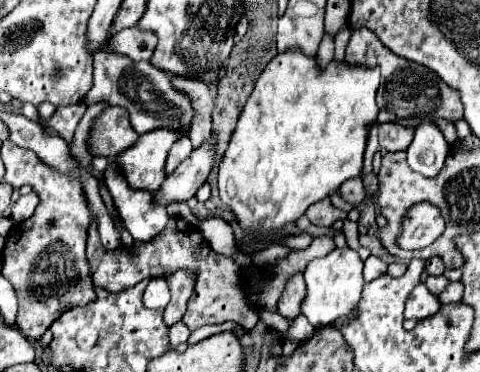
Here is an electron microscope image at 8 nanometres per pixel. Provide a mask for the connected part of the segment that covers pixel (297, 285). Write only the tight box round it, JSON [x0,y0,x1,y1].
[279,274,305,320]

